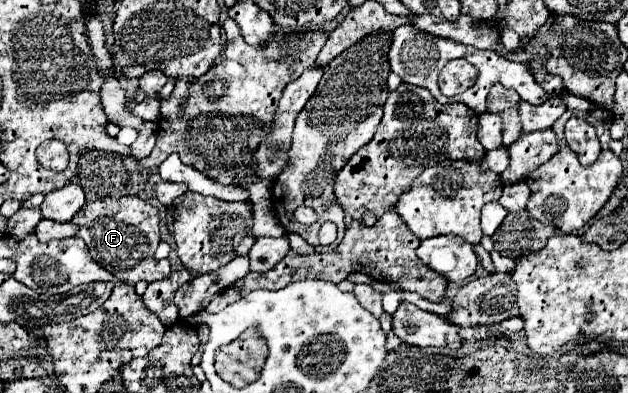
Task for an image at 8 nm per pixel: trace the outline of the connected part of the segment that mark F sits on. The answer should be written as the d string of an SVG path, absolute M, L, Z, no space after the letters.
M139 196L99 198L87 202L73 216L73 222L79 224L77 236L85 240L93 260L119 280L137 284L139 280L155 282L169 276L171 268L155 268L157 260L153 258L159 244L159 210L149 202L143 202Z

